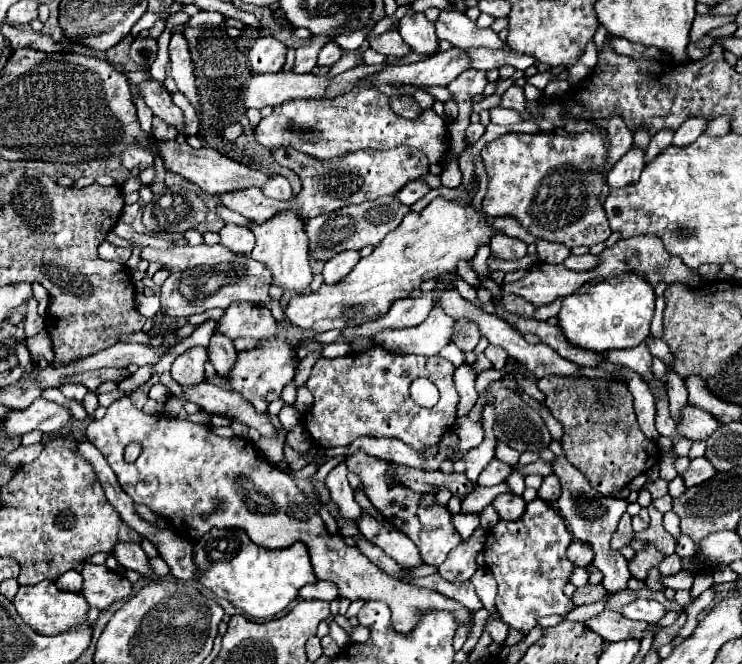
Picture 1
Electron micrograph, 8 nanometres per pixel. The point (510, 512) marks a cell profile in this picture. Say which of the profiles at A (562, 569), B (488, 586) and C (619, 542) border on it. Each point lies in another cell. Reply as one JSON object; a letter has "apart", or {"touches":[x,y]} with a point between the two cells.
{"A":{"touches":[515,519]},"B":"apart","C":"apart"}

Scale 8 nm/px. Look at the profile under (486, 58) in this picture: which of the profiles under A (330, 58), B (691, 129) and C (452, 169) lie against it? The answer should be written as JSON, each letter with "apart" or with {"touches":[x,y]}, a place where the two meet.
{"A":"apart","B":"apart","C":"apart"}

